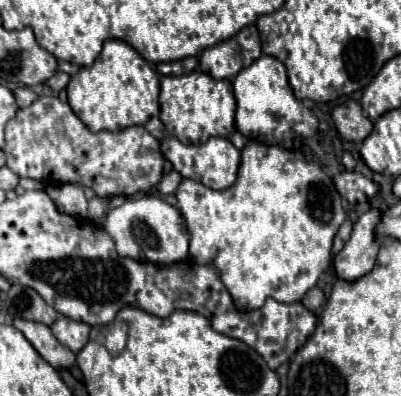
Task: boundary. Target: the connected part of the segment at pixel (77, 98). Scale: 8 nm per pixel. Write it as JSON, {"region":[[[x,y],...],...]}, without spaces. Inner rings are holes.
{"region":[[[107,40],[97,60],[71,76],[66,91],[69,106],[91,132],[119,132],[129,126],[141,126],[151,116],[159,116],[159,74],[153,64],[143,60],[139,52],[125,40]]]}

